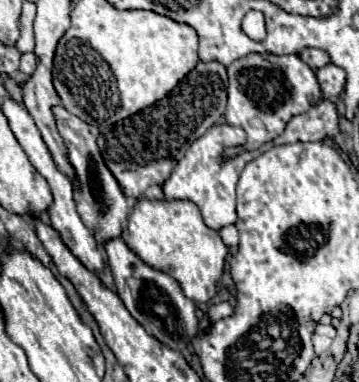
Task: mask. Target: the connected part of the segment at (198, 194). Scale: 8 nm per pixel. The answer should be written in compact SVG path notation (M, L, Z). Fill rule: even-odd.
M226 121L210 127L200 139L196 139L186 155L176 163L172 175L168 181L162 185L164 199L174 201L174 199L186 199L192 201L200 207L204 223L218 231L226 225L236 223L236 183L238 177L248 161L258 157L258 151L242 151L232 159L224 157L224 149L228 147L240 147L246 143L246 131L242 127L230 125Z

